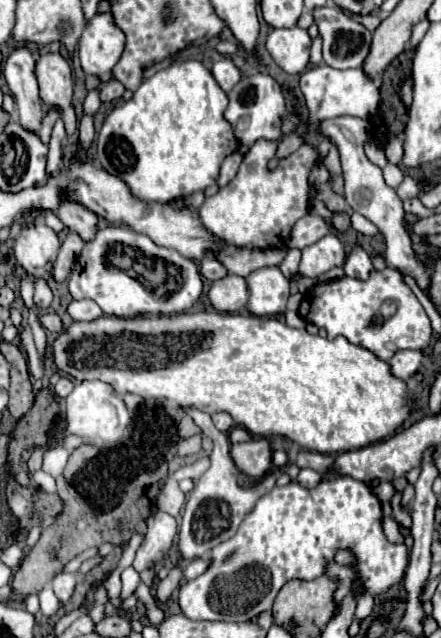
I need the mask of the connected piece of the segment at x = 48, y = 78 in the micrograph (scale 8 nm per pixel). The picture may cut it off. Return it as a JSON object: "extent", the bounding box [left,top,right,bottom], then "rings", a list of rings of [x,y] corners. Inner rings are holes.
{"extent":[36,54,77,134],"rings":[[[60,54],[38,56],[36,78],[40,84],[40,98],[48,106],[58,106],[64,110],[66,134],[75,132],[77,130],[77,118],[72,106],[74,82],[72,82],[70,64]]]}

